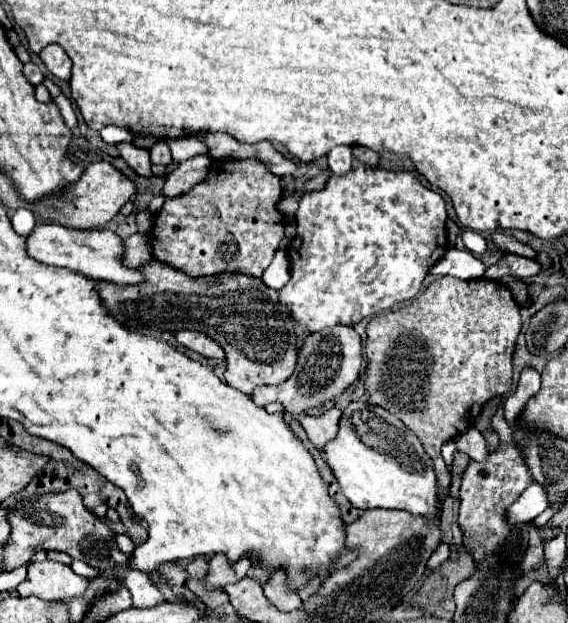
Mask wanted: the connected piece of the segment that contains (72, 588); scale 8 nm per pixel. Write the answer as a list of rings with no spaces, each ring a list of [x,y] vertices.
[[[46,559],[46,561],[32,561],[28,565],[26,579],[18,585],[16,591],[20,597],[36,595],[46,601],[56,601],[64,597],[82,595],[86,587],[88,579],[76,575],[70,565]]]

